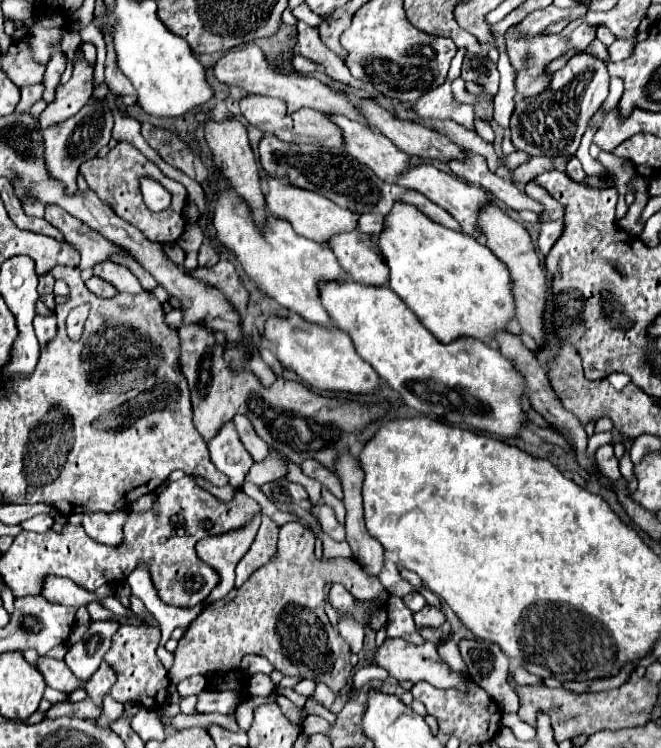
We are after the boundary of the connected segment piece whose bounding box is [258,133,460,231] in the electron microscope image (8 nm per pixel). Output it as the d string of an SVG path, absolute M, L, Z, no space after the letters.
M268 133L262 137L258 149L260 149L260 163L262 163L262 169L266 171L266 175L280 177L280 179L286 177L294 187L320 191L324 197L338 203L340 207L346 207L346 209L358 211L358 213L388 215L396 201L404 201L404 203L418 207L434 223L440 223L448 229L460 231L460 225L456 223L456 219L448 211L444 211L442 207L436 207L436 203L432 203L430 199L426 199L418 191L400 187L396 183L380 181L372 169L368 169L362 163L358 163L356 159L352 159L344 149L326 149L326 147L318 147L318 145L284 143L284 141L276 139L274 135L268 135Z

